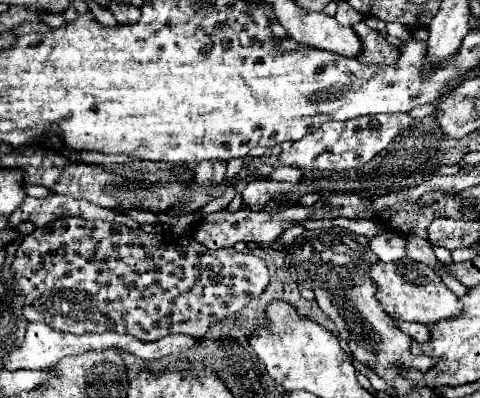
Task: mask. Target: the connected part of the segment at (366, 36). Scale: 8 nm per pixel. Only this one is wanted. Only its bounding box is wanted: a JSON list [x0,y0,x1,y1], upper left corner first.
[353,21,397,63]

